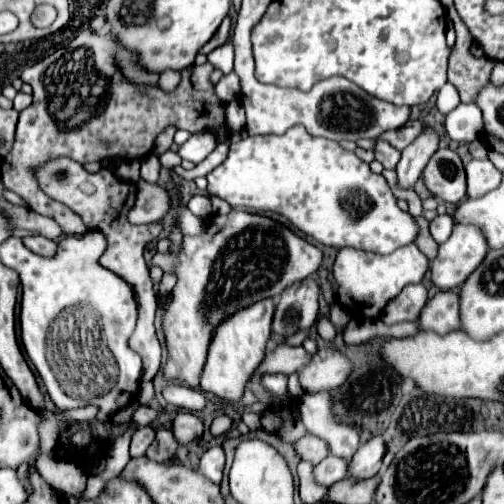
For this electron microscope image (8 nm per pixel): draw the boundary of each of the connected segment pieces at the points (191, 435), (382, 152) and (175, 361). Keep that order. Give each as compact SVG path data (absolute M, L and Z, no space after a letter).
M178 412L176 420L172 422L172 434L180 444L188 444L200 438L204 432L202 420L192 412Z
M378 140L374 154L376 154L376 160L382 162L384 168L388 168L388 170L394 170L398 160L400 160L400 152L396 148L390 148L390 144L384 140Z
M232 210L228 216L210 216L204 220L206 232L202 236L184 236L180 250L174 252L156 252L152 264L160 266L164 272L172 272L176 276L176 286L170 292L168 308L162 314L162 332L168 348L168 362L164 366L164 376L168 380L182 380L190 388L198 388L200 374L206 364L208 346L214 336L214 328L222 324L222 320L230 318L234 312L264 300L276 298L284 288L298 280L306 280L312 276L322 264L320 248L310 242L298 238L280 222L274 222L268 216L248 214L246 210Z

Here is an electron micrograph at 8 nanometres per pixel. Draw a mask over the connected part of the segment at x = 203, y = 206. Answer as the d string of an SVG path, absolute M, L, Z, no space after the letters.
M196 194L190 198L188 202L188 208L192 210L194 216L198 218L206 218L208 214L212 214L212 206L210 206L210 198L208 196L202 196L202 194Z

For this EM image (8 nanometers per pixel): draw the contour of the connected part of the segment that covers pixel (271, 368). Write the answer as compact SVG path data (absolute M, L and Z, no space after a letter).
M276 346L270 354L266 354L264 362L260 364L260 372L282 372L282 374L294 374L298 368L306 366L310 362L310 354L302 346Z

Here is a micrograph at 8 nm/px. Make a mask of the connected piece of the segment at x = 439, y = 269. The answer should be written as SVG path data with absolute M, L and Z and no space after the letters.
M454 226L452 236L440 244L438 256L430 262L430 280L440 290L456 290L464 284L464 280L470 276L470 272L476 270L476 266L484 260L488 252L486 240L482 232L476 226Z

